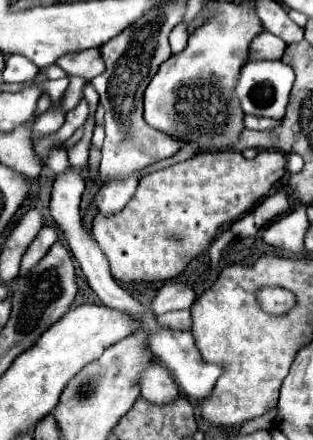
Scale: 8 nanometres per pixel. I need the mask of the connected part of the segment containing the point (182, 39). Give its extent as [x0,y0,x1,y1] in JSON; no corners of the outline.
[169,23,187,53]

